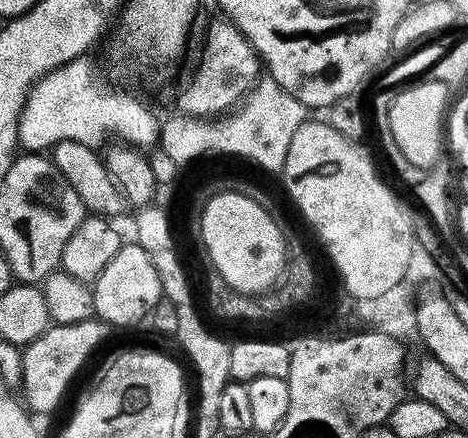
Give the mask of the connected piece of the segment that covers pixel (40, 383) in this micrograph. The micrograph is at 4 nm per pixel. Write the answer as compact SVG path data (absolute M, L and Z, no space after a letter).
M91 320L80 324L51 325L39 338L32 340L21 351L23 380L21 393L26 393L24 402L35 415L46 414L62 402L62 393L70 386L70 381L78 374L78 369L86 362L86 357L112 334L111 327L101 320Z

